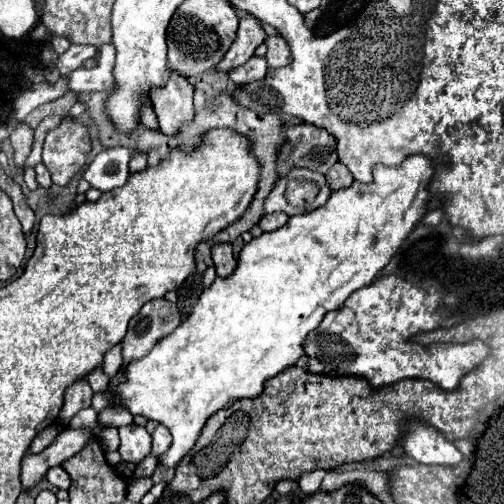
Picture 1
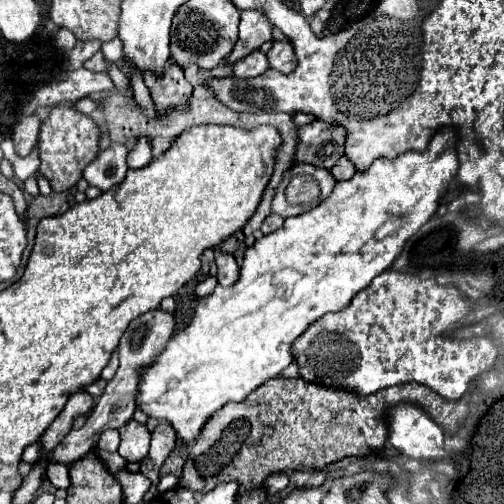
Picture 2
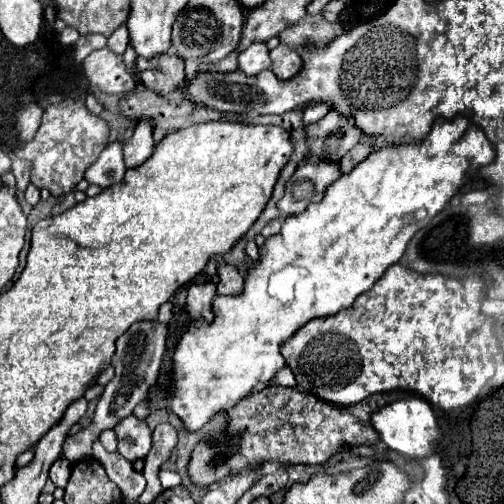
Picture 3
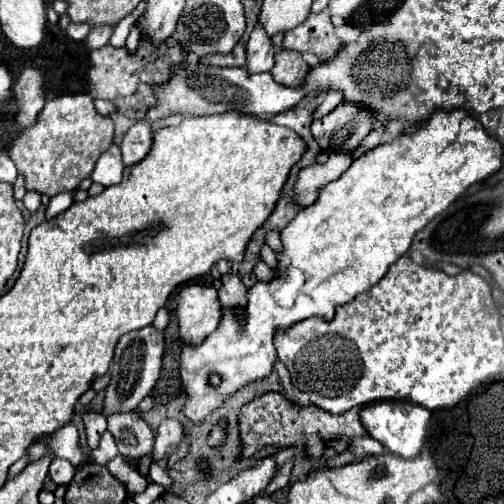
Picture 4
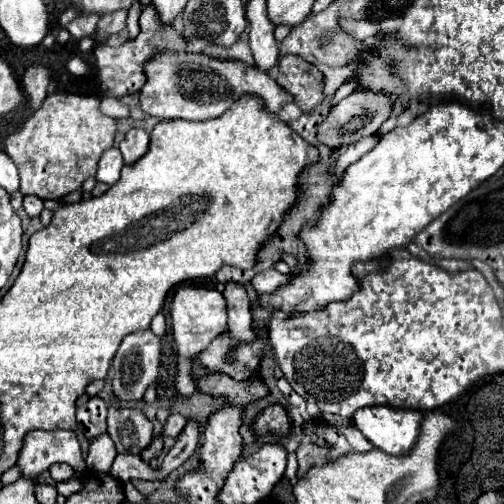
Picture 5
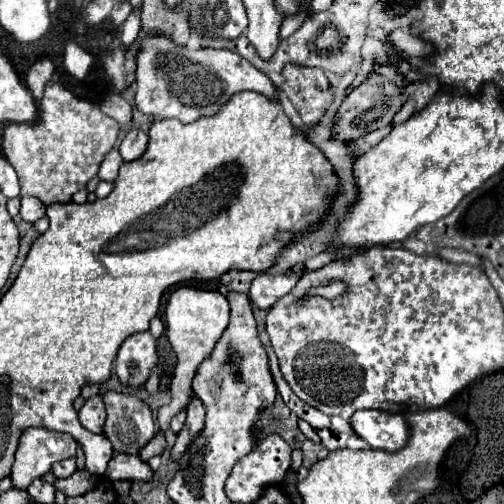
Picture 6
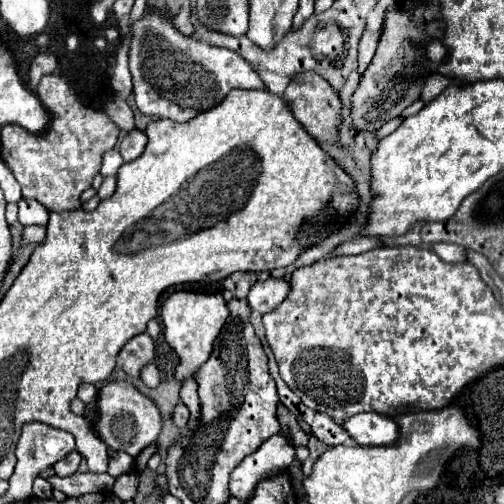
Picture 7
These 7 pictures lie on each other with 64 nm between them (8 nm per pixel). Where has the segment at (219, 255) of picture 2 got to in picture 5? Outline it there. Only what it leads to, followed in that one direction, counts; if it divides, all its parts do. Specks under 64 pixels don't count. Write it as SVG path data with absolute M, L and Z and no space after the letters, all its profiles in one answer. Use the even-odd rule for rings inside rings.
M226 282L224 298L228 302L228 332L234 340L252 342L252 314L250 314L250 300L246 288L236 282Z

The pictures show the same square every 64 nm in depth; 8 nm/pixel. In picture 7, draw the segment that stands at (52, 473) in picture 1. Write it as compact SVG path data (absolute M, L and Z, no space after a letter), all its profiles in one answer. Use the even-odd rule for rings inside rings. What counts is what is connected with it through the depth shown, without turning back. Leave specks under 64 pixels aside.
M74 450L64 460L60 460L60 462L54 464L56 476L70 476L70 474L74 474L78 470L78 464L80 464L80 454Z

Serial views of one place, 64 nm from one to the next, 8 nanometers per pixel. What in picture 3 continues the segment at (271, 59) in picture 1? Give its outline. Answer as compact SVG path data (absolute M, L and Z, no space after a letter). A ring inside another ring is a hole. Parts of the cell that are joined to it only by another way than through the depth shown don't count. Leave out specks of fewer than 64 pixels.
M278 44L272 52L270 52L270 58L272 58L272 72L282 78L282 80L288 80L292 78L294 74L300 72L302 68L302 58L300 54L286 46L286 44Z

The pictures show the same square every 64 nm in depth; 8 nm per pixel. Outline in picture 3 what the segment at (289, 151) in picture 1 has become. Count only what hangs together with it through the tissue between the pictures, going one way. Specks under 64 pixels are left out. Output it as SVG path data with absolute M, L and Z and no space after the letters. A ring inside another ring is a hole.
M328 112L322 120L306 126L306 138L310 142L308 158L318 158L326 162L338 162L356 142L362 138L362 132L338 112Z

